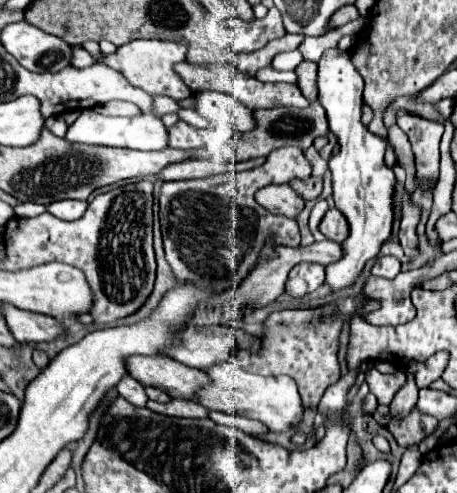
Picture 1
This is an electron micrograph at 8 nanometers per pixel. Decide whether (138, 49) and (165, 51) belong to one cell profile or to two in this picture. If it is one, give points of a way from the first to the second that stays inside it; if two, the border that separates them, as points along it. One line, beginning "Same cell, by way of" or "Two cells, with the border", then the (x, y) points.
Same cell, by way of (152, 51)

